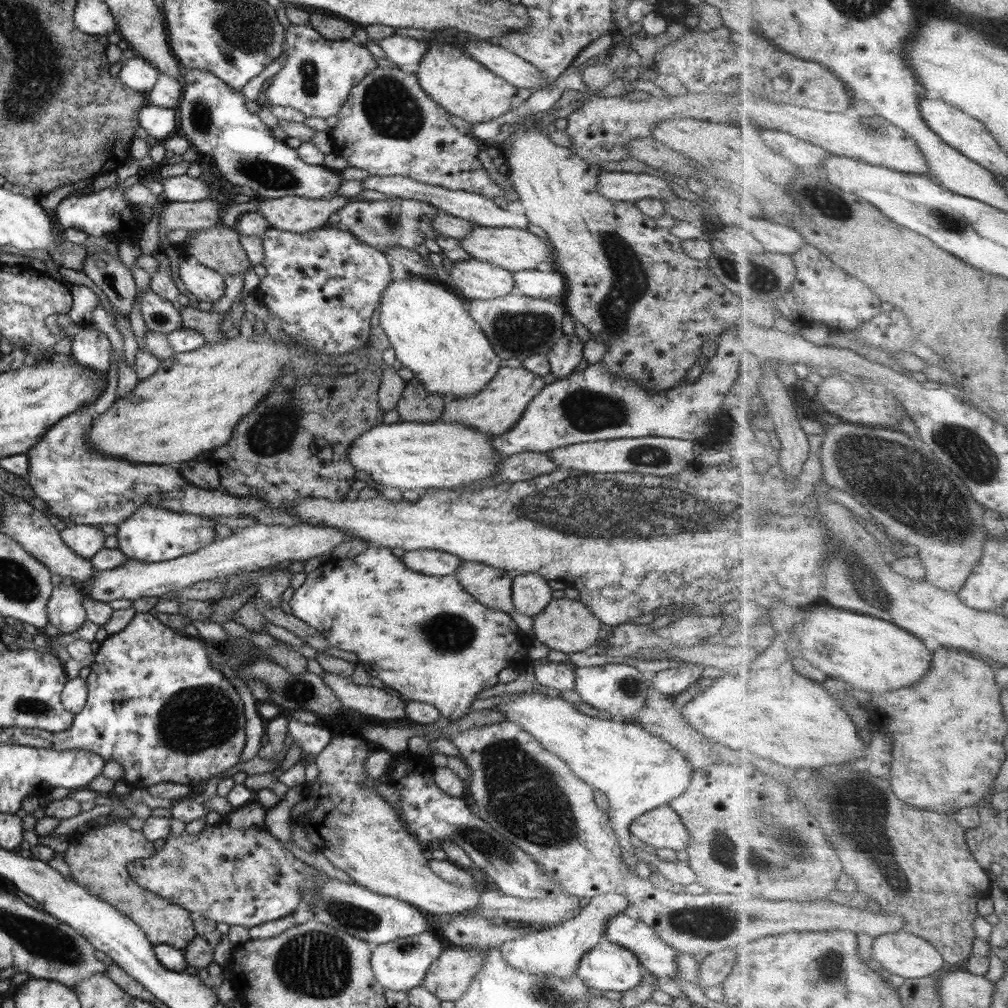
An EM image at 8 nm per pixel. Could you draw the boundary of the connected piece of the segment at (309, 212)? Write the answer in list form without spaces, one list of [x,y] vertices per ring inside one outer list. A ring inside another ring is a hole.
[[[338,195],[317,199],[287,196],[263,199],[255,211],[261,212],[272,228],[302,234],[327,226],[332,214],[349,201]]]

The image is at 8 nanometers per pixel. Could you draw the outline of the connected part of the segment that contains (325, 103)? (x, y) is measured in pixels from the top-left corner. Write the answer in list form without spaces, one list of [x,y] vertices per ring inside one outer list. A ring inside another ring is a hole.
[[[291,24],[284,35],[285,63],[264,91],[265,104],[298,110],[307,118],[338,115],[350,91],[378,64],[365,46],[349,40],[327,40],[310,25]]]

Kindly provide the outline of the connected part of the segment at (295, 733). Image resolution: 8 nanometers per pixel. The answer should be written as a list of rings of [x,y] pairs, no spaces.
[[[295,718],[288,720],[287,730],[294,737],[294,742],[298,743],[304,752],[314,757],[328,746],[332,738],[332,734],[319,724],[306,725]]]

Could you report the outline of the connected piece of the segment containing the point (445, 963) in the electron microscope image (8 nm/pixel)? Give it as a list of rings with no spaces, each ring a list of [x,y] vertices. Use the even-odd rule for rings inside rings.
[[[462,949],[443,950],[440,957],[430,966],[423,988],[440,1001],[458,1001],[466,994],[473,978],[486,962],[485,950]]]

